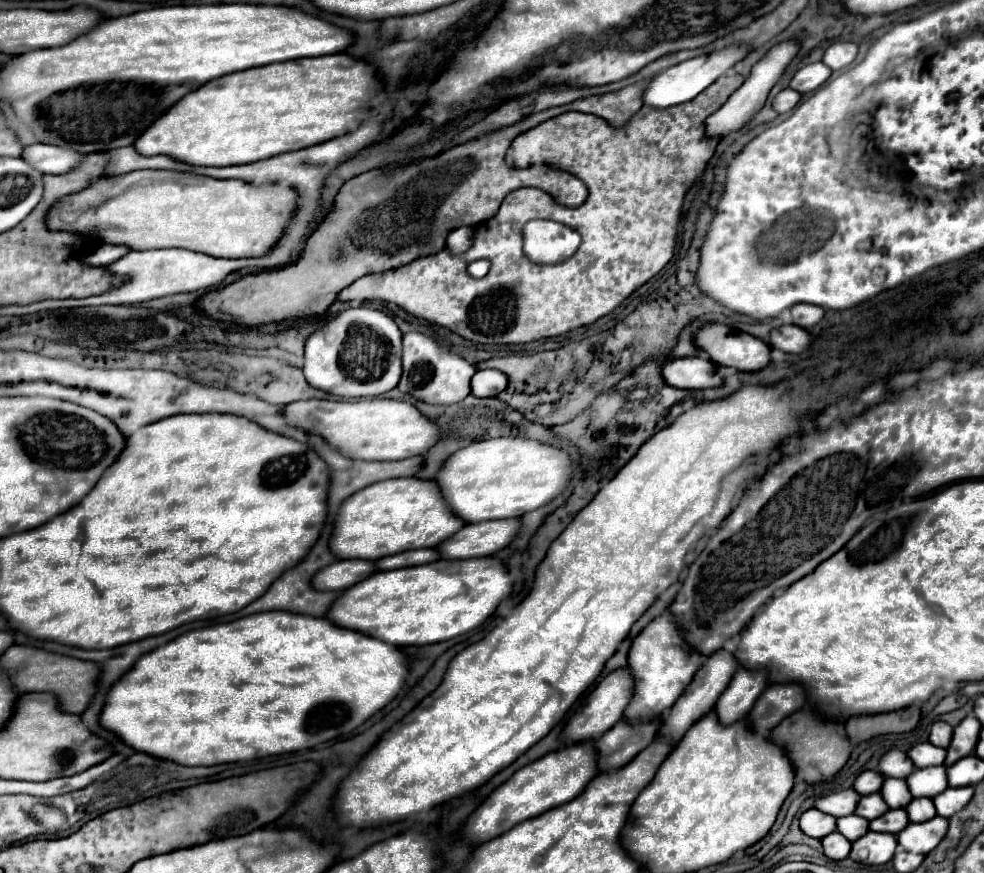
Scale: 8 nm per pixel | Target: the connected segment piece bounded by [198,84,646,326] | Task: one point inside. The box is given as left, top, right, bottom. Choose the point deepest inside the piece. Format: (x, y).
(383, 219)

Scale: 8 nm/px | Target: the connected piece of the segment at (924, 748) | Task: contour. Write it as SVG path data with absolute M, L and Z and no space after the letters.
M922 742L908 750L908 756L912 758L916 768L930 768L930 766L940 766L946 760L946 750L938 748L930 742Z

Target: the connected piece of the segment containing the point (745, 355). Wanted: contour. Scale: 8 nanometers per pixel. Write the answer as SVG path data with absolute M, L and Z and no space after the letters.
M706 324L694 338L696 346L720 366L754 372L766 368L772 360L770 344L746 332L726 334L726 326L720 324Z

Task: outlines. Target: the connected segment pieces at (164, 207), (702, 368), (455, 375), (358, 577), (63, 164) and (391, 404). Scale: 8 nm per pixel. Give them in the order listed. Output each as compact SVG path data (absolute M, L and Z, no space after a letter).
M140 170L114 178L102 178L100 182L94 182L94 186L88 186L88 190L62 198L50 210L48 228L98 234L104 242L126 244L130 250L186 248L220 258L256 258L268 254L278 244L278 238L286 232L290 214L294 214L294 202L300 204L300 194L286 190L286 186L278 186L278 182L248 184L242 180L218 180L178 170Z
M686 356L664 362L662 376L670 386L686 390L706 390L722 386L722 376L716 364L706 356Z
M408 332L404 334L404 354L402 354L402 380L398 388L404 394L420 398L430 404L454 404L470 394L470 380L476 374L476 366L472 366L466 358L452 352L450 346L420 334Z
M338 560L314 576L316 590L346 590L378 572L372 560Z
M32 144L26 146L22 158L44 174L66 174L74 170L86 158L86 154L78 150L66 150L64 146Z
M368 398L356 402L336 400L300 400L284 408L290 424L324 436L332 446L350 458L360 460L402 460L422 456L438 442L438 426L426 422L426 416L410 402L396 398Z

